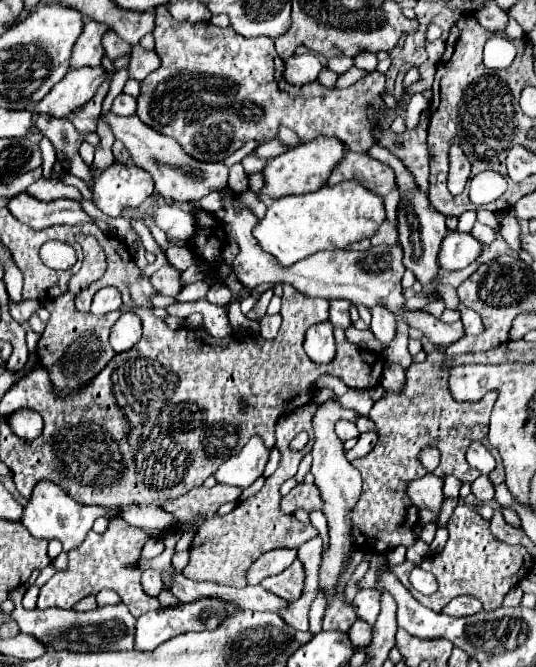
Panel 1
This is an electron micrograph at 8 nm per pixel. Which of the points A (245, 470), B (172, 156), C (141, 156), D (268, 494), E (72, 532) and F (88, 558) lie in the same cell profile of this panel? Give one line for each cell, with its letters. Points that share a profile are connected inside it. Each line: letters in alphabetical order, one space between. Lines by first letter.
A
B C
D
E
F

